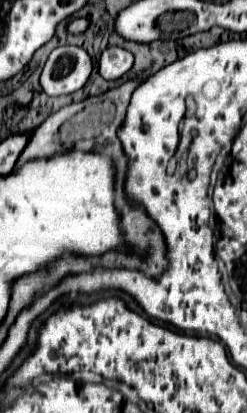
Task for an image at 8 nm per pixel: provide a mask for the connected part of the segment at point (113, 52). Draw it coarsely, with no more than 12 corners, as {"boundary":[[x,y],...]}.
{"boundary":[[108,46],[100,56],[100,76],[118,80],[134,64],[134,56]]}

